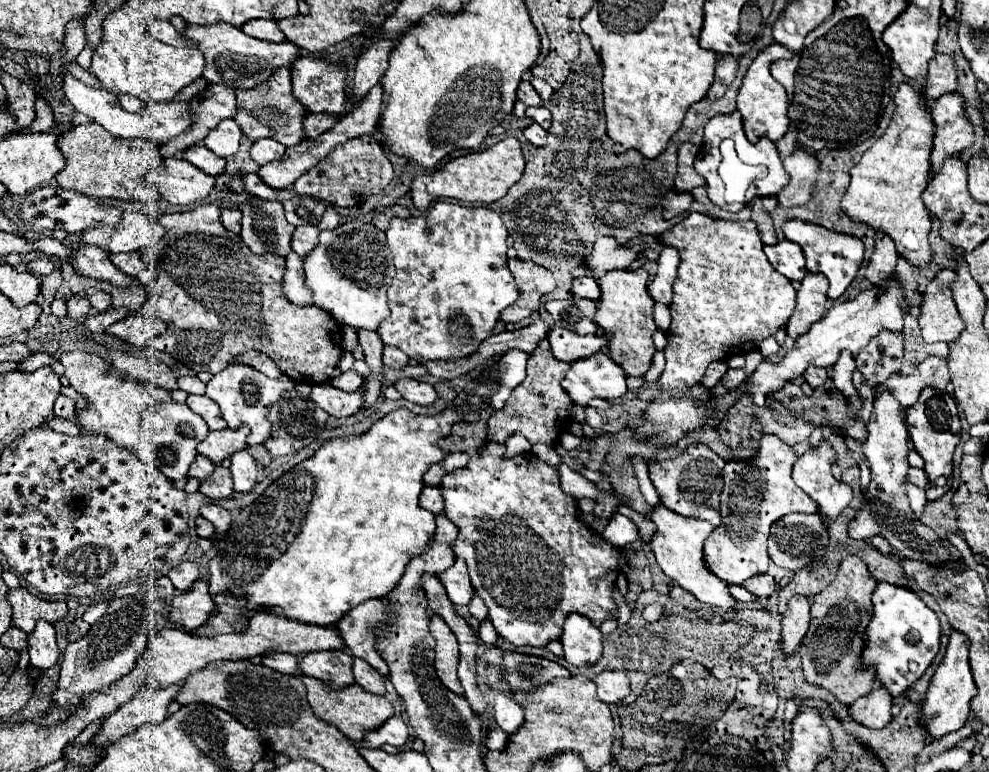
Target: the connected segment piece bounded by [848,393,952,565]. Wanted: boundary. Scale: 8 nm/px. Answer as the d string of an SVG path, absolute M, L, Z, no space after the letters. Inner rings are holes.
M884 393L874 401L874 409L868 421L868 437L862 447L862 453L868 459L872 477L870 477L870 485L864 491L862 507L856 509L856 515L848 525L848 535L850 539L866 539L866 537L882 535L884 539L890 541L890 545L896 551L900 551L908 559L920 561L920 557L926 557L924 561L934 561L940 565L952 563L952 557L942 545L942 539L938 537L938 533L934 533L930 527L922 525L914 517L908 519L908 495L904 489L904 477L910 465L906 461L908 433L906 433L902 415L904 415L904 409L896 403L896 399L892 399L892 395Z

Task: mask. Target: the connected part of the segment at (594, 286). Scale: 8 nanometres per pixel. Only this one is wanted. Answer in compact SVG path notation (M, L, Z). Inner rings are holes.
M578 277L578 279L572 281L572 295L598 301L600 287L598 287L598 283L592 277Z

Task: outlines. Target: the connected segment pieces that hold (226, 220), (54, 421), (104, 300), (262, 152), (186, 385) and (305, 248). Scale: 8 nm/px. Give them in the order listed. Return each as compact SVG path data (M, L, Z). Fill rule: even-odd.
M230 209L222 211L222 223L232 233L240 233L240 219L242 219L240 211L230 211Z
M52 417L52 419L48 419L48 427L58 431L58 433L62 433L62 435L80 435L80 427L78 427L76 421Z
M90 287L90 289L86 289L84 291L84 297L90 301L90 305L96 309L96 311L106 311L106 309L110 309L110 295L108 293L104 293L104 291L100 291L100 289L96 289L96 287Z
M260 139L260 141L252 143L250 157L252 157L252 161L256 165L262 167L262 165L266 165L270 161L280 159L284 155L284 151L286 151L286 147L282 143L276 143L274 139Z
M180 377L178 379L178 389L194 395L204 395L206 393L206 383L202 383L198 377Z
M312 225L298 227L292 237L292 251L298 253L300 257L308 255L318 245L318 235L320 235L318 227L312 227Z

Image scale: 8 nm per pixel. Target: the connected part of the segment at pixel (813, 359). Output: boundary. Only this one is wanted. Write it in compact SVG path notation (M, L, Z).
M896 277L890 279L888 289L876 297L876 287L870 287L866 291L862 291L856 299L850 301L836 301L830 311L816 321L810 331L806 335L802 335L794 349L790 349L778 363L770 363L766 359L762 359L762 363L756 367L756 371L752 375L748 375L748 379L738 385L732 393L746 393L750 395L752 403L758 407L764 407L766 399L770 395L774 395L778 389L784 387L784 383L802 377L806 367L814 365L814 367L832 367L842 351L850 351L852 357L856 357L860 353L862 347L868 345L868 341L878 335L882 329L890 329L890 331L902 331L904 327L904 313L900 307L900 301L904 299L904 291L900 287L900 283L896 281Z

